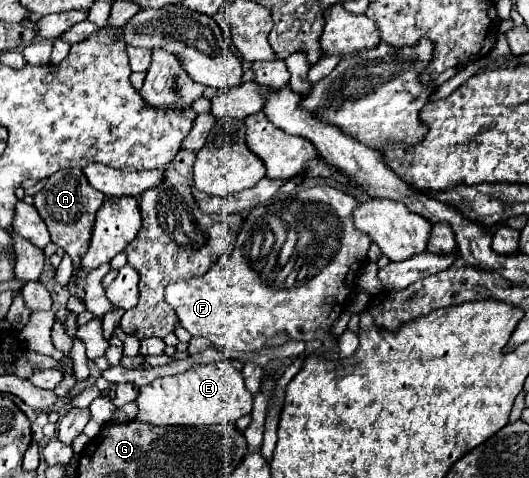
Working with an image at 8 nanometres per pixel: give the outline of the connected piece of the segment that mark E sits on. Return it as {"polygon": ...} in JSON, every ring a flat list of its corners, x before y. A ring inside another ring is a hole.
{"polygon":[[226,360,198,364,182,374,156,378,142,386,136,398,138,422,156,426,208,426,234,422,252,412,252,394,244,386,242,374]]}

